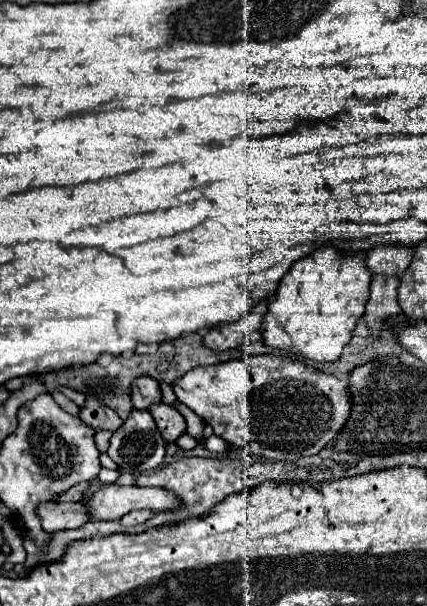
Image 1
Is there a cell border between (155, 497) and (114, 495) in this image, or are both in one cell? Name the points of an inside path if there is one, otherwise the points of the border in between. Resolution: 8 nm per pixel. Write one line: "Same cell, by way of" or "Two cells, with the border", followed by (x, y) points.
Same cell, by way of (134, 497)

